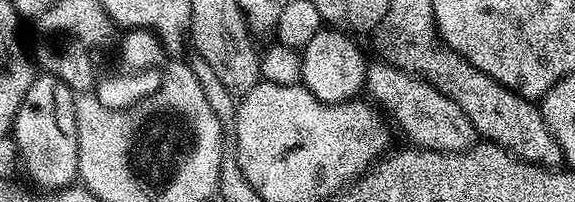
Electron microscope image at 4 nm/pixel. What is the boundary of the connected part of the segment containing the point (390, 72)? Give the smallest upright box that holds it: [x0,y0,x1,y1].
[365,64,476,153]

